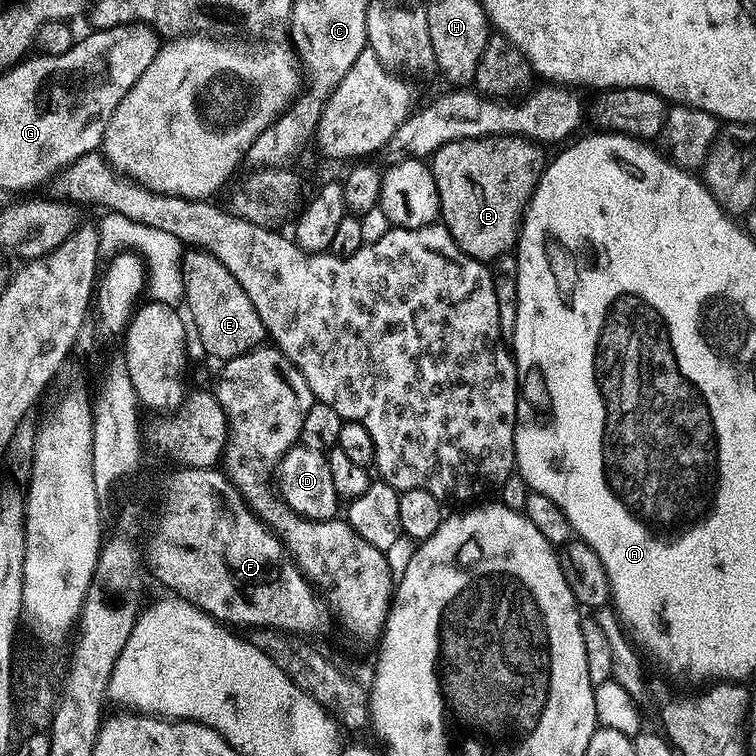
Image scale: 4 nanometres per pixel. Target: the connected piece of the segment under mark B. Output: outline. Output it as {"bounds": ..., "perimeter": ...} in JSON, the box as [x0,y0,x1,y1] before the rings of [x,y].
{"bounds":[430,136,542,262],"perimeter":[[[508,136],[501,138],[481,138],[479,140],[455,140],[449,144],[443,144],[440,149],[432,153],[430,157],[430,167],[432,169],[432,181],[435,184],[438,197],[438,216],[442,221],[444,229],[451,234],[457,247],[466,253],[467,256],[473,256],[481,262],[492,262],[496,257],[507,253],[515,245],[518,235],[518,223],[522,218],[522,213],[527,205],[528,197],[532,195],[532,190],[537,181],[540,180],[542,171],[542,159],[540,160],[541,149],[519,136]]]}

